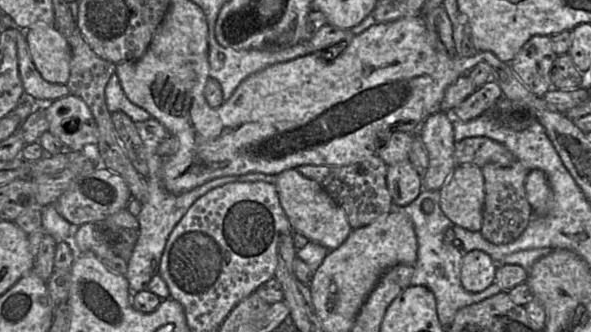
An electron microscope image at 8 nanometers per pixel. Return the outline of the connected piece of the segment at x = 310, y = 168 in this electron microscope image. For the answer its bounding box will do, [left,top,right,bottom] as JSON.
[296,155,393,229]

